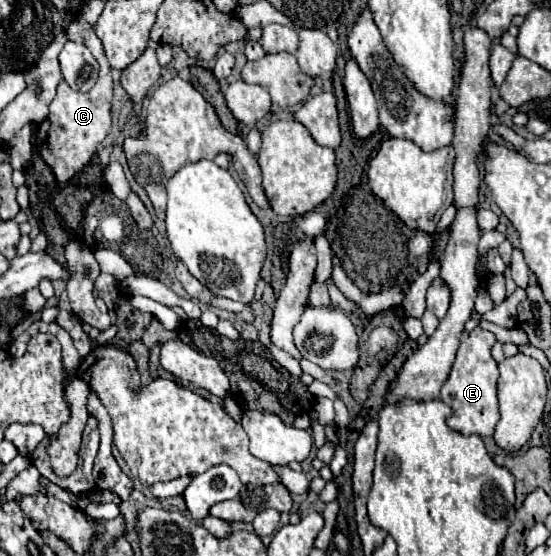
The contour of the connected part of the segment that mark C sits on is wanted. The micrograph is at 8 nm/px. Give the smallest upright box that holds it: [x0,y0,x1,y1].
[35,18,113,184]

